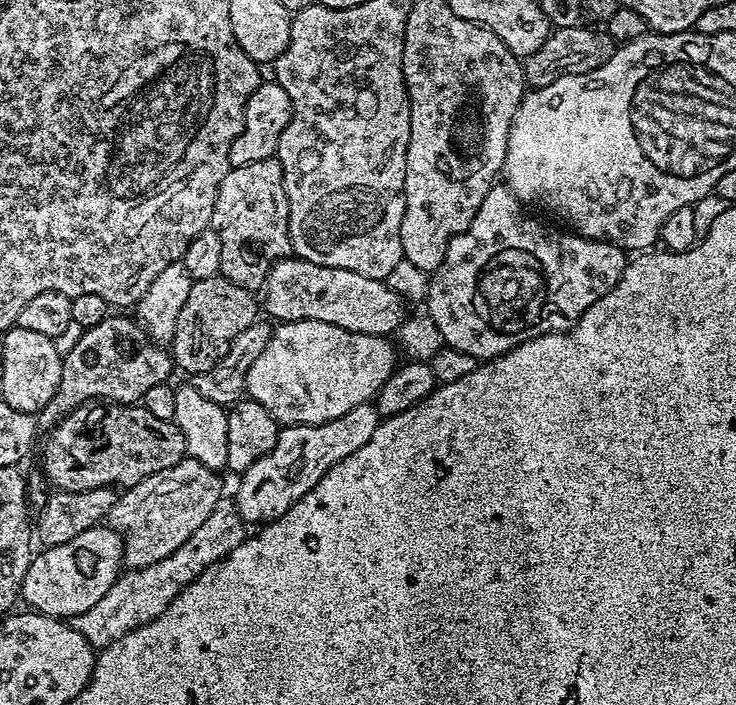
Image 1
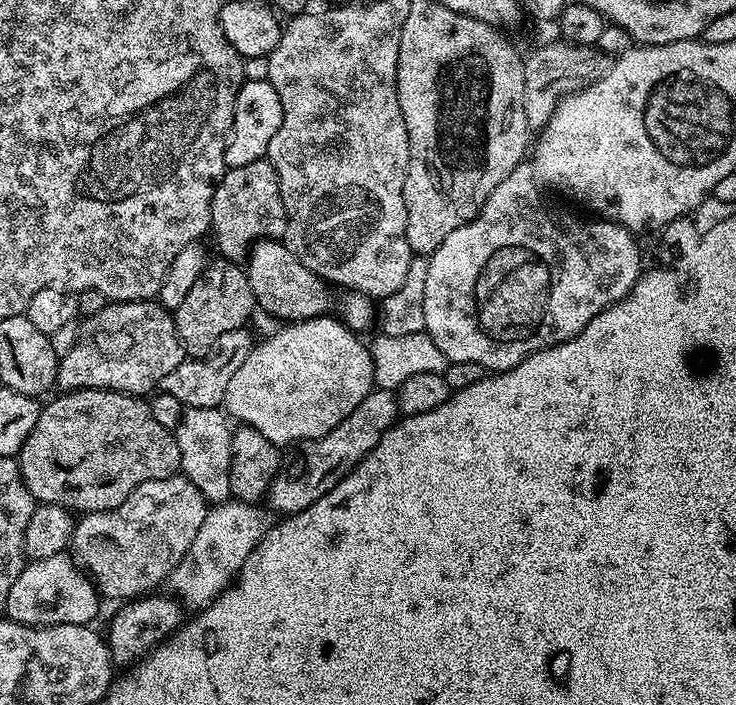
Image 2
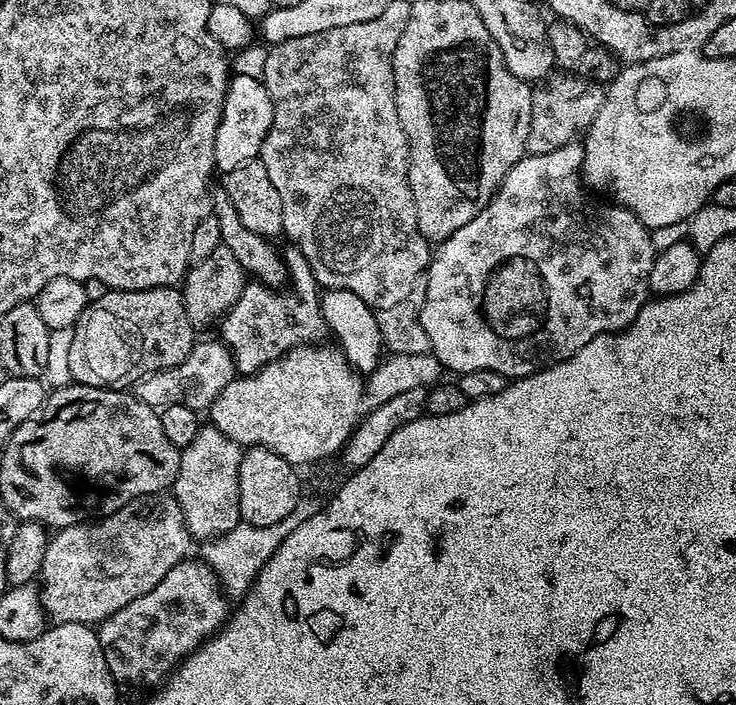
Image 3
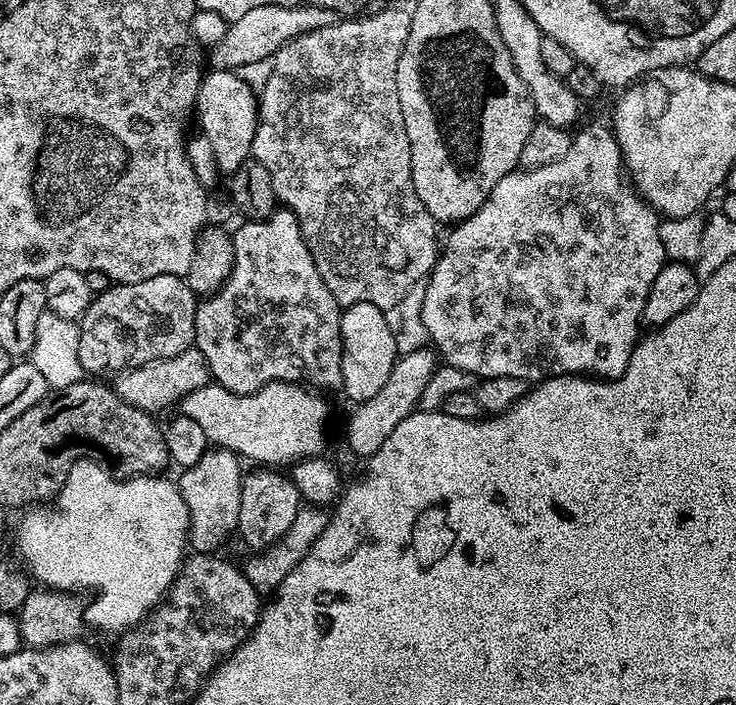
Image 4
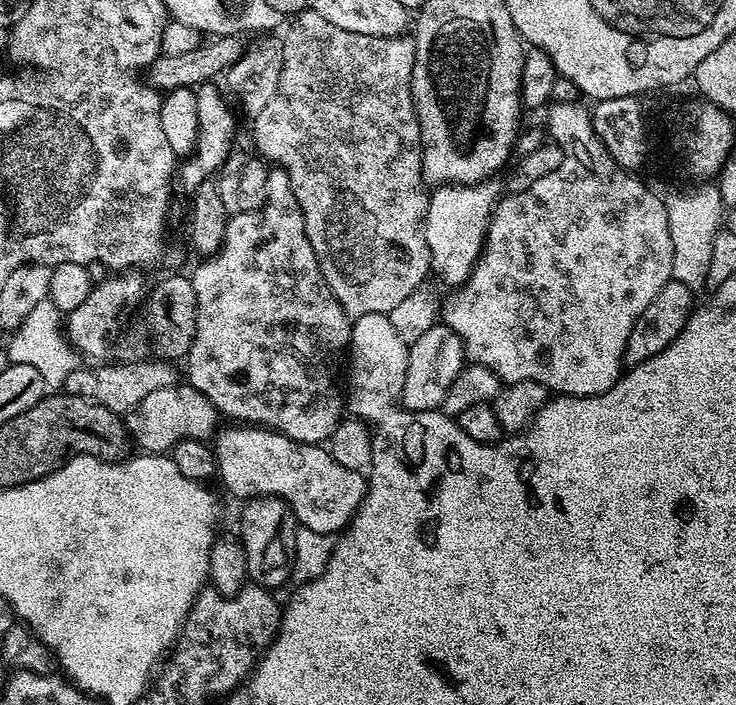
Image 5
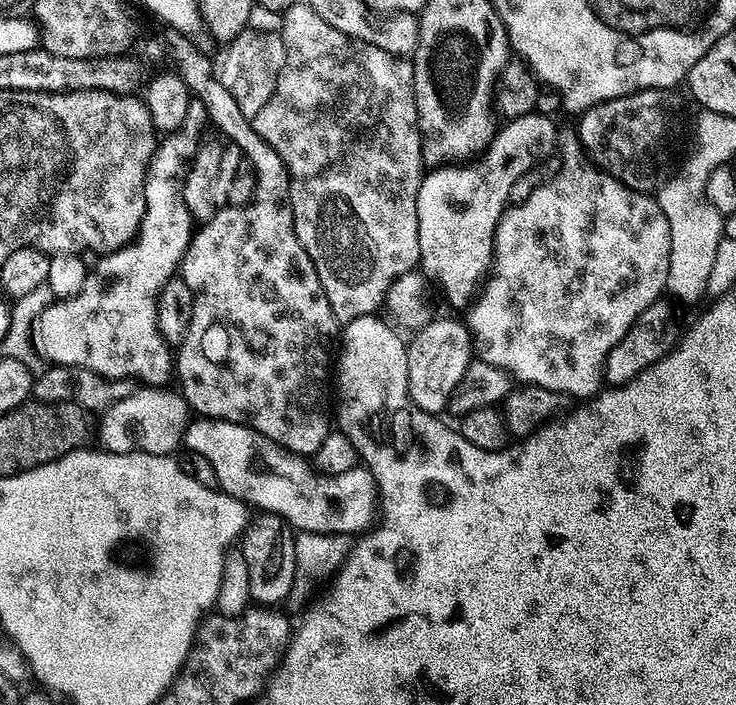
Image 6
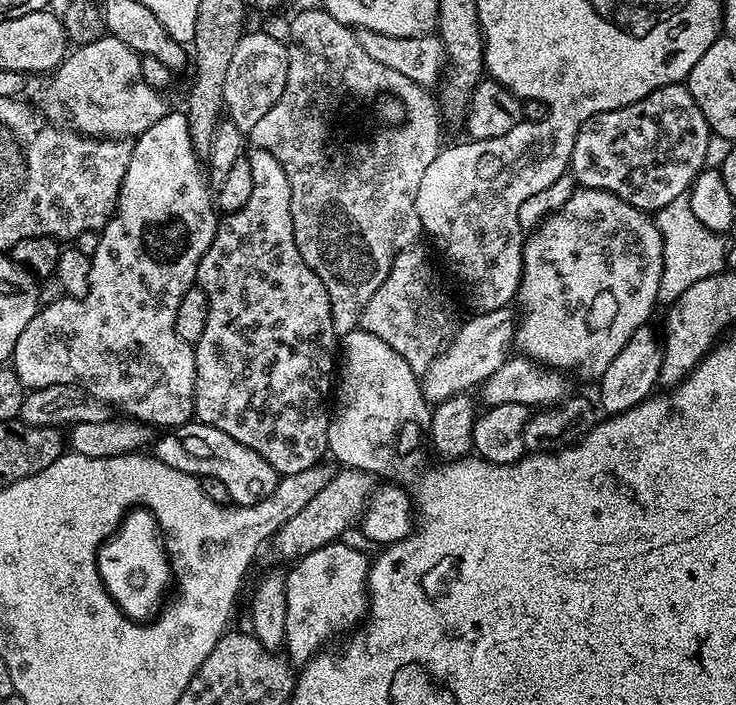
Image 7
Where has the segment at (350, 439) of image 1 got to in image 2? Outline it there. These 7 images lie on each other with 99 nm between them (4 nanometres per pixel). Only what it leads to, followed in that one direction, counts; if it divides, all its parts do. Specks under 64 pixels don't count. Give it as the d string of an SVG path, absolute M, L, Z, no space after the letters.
M376 388L330 434L317 440L307 441L299 449L300 452L292 461L285 463L272 479L268 488L266 504L273 513L291 514L301 512L306 506L313 504L322 494L330 491L339 480L343 480L346 473L351 472L378 446L378 442L386 435L400 416L400 401L395 391Z

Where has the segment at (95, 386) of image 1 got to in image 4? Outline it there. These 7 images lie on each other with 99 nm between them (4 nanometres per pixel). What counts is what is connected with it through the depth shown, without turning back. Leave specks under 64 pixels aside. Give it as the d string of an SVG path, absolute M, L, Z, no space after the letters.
M158 274L158 278L146 278L146 282L129 284L113 283L101 296L93 296L86 314L80 317L80 341L78 362L81 373L92 378L104 378L107 372L119 374L125 368L137 368L146 362L158 362L158 358L174 358L182 350L193 347L196 338L196 305L198 296L183 276Z

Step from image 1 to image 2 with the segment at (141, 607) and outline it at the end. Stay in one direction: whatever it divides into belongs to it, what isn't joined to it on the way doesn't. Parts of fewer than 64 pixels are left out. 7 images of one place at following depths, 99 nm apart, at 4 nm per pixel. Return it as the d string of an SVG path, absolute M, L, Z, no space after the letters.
M229 498L223 503L215 503L209 507L208 516L203 519L202 526L199 527L198 534L195 535L190 548L186 550L185 556L169 573L166 579L166 587L169 588L167 591L179 600L185 609L199 610L206 607L210 601L222 595L227 590L228 585L236 579L246 562L246 558L250 558L250 554L258 547L260 540L266 535L273 523L273 513L263 507L244 504L235 498Z

